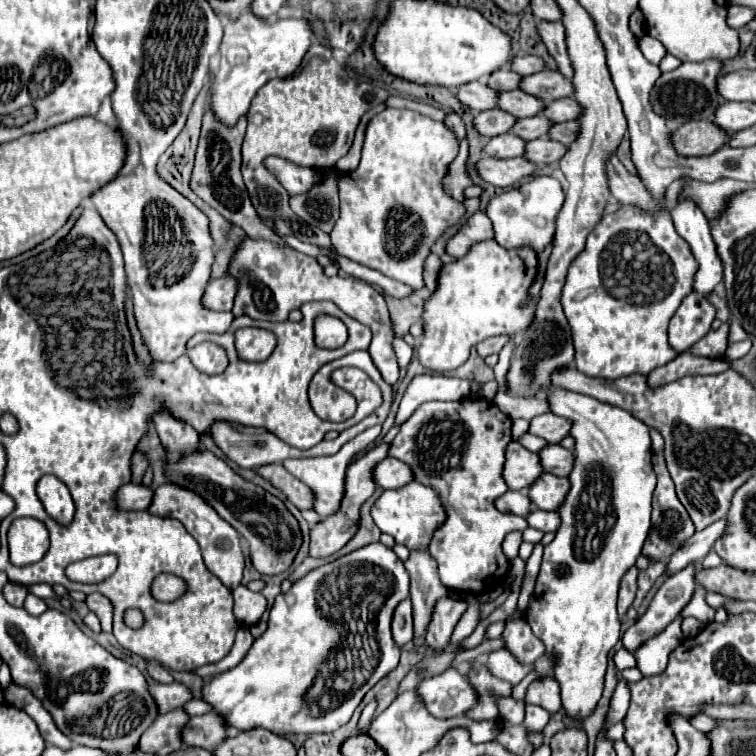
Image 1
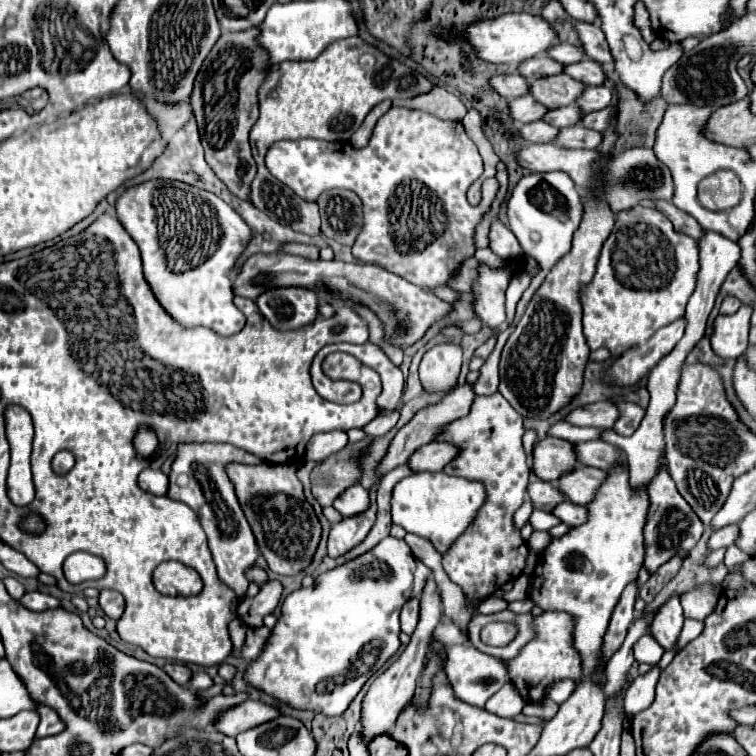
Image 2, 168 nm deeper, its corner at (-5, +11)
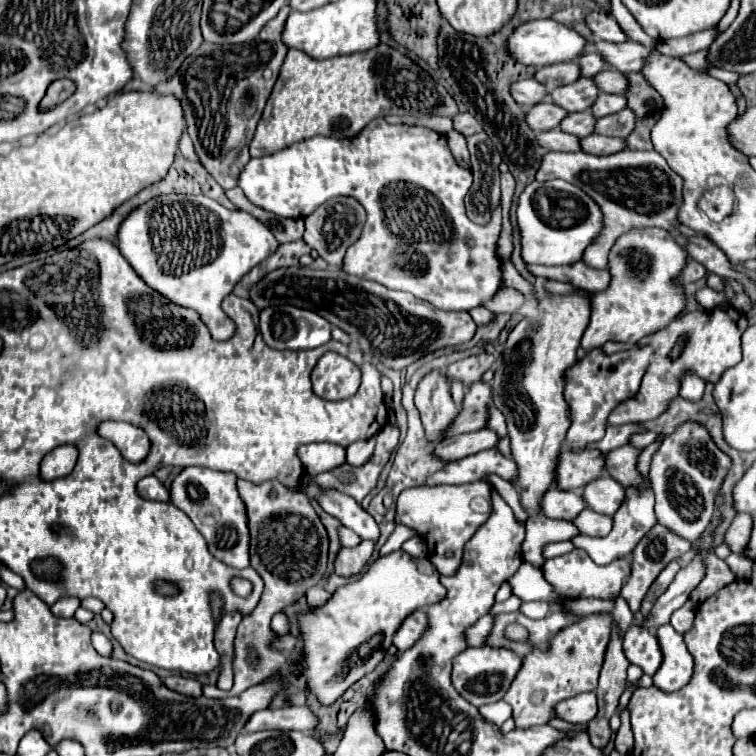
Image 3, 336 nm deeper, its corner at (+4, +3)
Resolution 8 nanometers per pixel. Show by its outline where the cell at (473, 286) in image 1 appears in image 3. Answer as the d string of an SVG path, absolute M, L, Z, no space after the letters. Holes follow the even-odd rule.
M430 370L416 388L414 404L420 410L422 424L430 442L442 440L444 428L456 418L456 404L450 394L448 378L442 370Z

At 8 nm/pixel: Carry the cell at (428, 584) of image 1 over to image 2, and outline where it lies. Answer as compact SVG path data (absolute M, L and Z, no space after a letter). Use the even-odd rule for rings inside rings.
M429 580L423 594L421 594L421 618L419 618L417 630L411 636L411 642L407 644L407 648L403 650L399 660L393 662L381 676L375 678L375 682L371 684L367 696L363 698L359 734L363 736L365 744L371 742L375 736L389 732L393 728L399 712L403 710L403 706L413 696L413 688L417 688L417 676L421 674L421 668L423 668L423 658L425 658L425 652L427 652L429 636L435 630L435 626L439 624L439 618L441 618L441 596L439 596L435 580Z

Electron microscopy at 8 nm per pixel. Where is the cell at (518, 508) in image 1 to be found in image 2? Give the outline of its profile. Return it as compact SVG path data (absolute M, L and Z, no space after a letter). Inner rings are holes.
M531 480L529 482L529 498L533 500L533 506L545 512L551 512L557 504L565 502L565 494L557 488L553 482L543 482L543 480Z

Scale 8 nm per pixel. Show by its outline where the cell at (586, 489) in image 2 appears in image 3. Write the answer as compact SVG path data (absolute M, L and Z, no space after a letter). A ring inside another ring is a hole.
M600 476L582 488L582 498L594 512L612 516L624 500L624 488L612 476Z

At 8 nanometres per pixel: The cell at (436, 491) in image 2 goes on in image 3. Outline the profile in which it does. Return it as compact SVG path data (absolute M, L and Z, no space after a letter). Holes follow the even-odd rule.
M470 482L460 486L414 486L406 488L398 496L396 504L396 524L412 528L418 536L422 536L428 544L428 560L436 566L436 570L444 576L450 576L458 570L462 560L462 548L476 532L480 524L488 520L488 504L490 504L490 484L488 482ZM438 550L438 562L434 562L434 554Z

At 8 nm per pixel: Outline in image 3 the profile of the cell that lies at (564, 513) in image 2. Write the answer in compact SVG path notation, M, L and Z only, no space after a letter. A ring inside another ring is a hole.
M584 508L580 512L580 516L572 518L572 524L578 528L580 534L606 536L612 528L612 518L604 516L604 514L598 514L598 512L592 512L590 508Z

